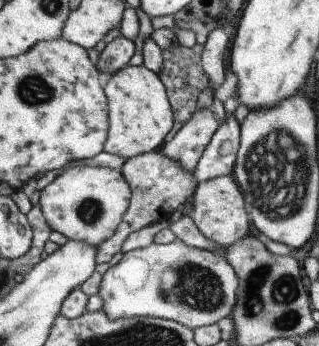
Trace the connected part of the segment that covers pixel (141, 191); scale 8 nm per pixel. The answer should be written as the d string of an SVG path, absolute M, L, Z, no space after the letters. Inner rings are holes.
M161 150L149 151L127 159L120 173L131 187L132 197L123 220L119 223L115 234L96 248L97 264L109 262L117 252L121 252L123 241L131 234L154 222L161 222L175 210L180 209L182 203L192 198L198 180L194 171L183 168L176 160L170 159Z

